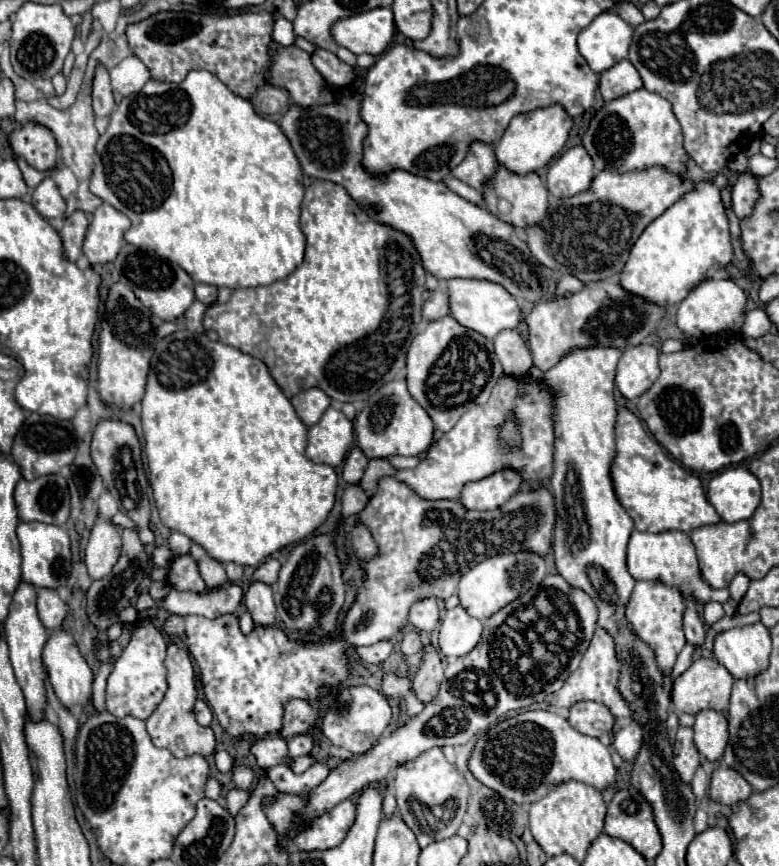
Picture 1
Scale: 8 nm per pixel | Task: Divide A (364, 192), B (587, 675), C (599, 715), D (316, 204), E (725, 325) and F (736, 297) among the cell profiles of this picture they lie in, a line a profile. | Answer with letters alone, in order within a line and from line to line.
A
B
C
D
E F

